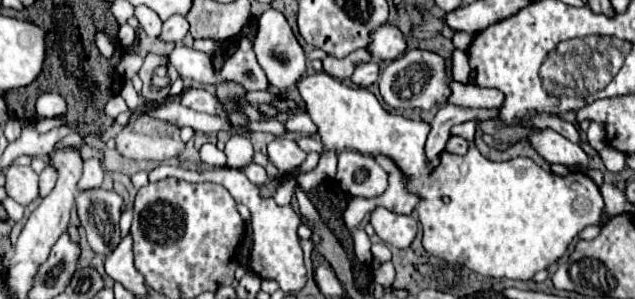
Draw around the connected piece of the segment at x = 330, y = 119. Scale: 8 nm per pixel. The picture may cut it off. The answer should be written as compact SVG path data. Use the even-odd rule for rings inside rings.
M315 73L305 75L299 81L299 93L307 105L307 113L319 127L319 135L323 139L323 145L327 153L321 157L319 165L311 173L303 173L297 179L295 195L299 201L301 215L309 221L309 227L313 229L313 243L319 243L319 233L315 223L319 221L319 215L311 201L307 199L307 191L315 185L319 185L325 177L333 178L337 171L337 155L339 149L357 149L361 153L369 155L385 155L389 157L401 173L407 177L407 191L419 197L417 213L419 221L423 225L423 247L431 251L431 255L439 255L441 259L463 263L471 267L471 271L487 277L497 279L519 279L527 281L537 271L547 269L551 263L555 263L565 251L567 245L573 241L577 233L581 233L587 225L593 225L601 219L603 209L603 197L599 193L599 187L585 175L585 173L569 173L565 177L555 175L551 171L541 169L535 161L527 157L517 157L515 161L489 161L481 155L481 151L471 143L469 151L465 155L455 155L449 151L439 153L435 159L427 159L425 151L419 149L419 141L427 139L427 133L431 129L425 121L413 121L401 115L393 115L383 109L379 99L365 87L347 87L339 79L327 75L327 73ZM443 197L449 197L449 203L443 201Z

